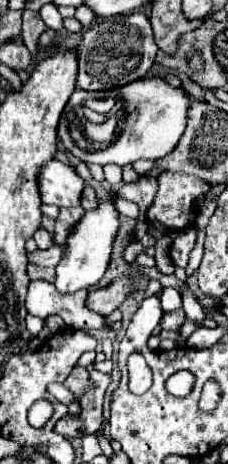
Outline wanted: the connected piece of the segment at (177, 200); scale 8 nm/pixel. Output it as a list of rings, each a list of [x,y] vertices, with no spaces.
[[[161,173],[157,177],[159,193],[155,203],[147,211],[149,221],[163,223],[169,231],[181,231],[183,227],[193,225],[197,197],[203,197],[209,187],[203,179],[183,173]]]

